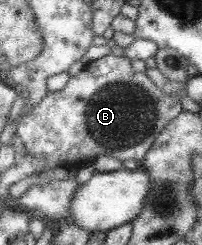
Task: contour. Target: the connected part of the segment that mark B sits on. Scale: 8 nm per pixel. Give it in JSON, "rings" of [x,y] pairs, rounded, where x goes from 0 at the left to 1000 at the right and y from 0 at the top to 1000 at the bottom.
{"rings":[[[535,220],[351,314],[307,367],[248,371],[208,420],[89,494],[84,547],[124,612],[198,641],[252,686],[391,698],[401,682],[455,669],[490,633],[554,633],[599,657],[658,649],[693,665],[901,441],[876,396],[772,355],[718,298],[678,298],[629,233]]]}

